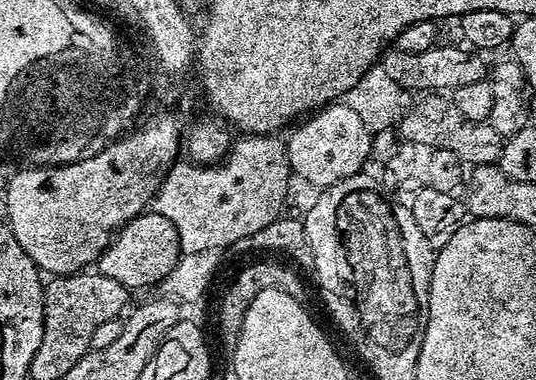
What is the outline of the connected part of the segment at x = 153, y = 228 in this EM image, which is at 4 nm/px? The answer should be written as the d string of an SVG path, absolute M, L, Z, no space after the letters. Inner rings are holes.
M145 211L133 221L128 221L109 241L100 254L98 271L110 279L118 279L129 291L148 289L151 285L159 286L170 275L182 256L180 236L161 213Z

